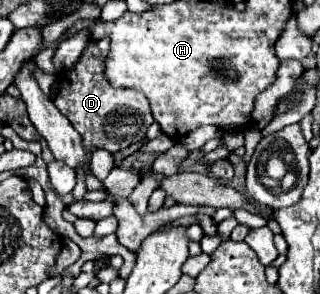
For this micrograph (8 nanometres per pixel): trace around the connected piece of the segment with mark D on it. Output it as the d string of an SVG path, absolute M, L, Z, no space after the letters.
M108 37L88 43L78 63L72 69L62 69L58 73L54 91L54 105L60 109L60 113L64 113L70 119L74 129L82 135L82 145L88 157L92 155L94 149L106 149L116 153L136 141L142 141L146 137L150 123L154 121L144 93L124 87L116 89L108 83L104 75L104 61L108 53Z

